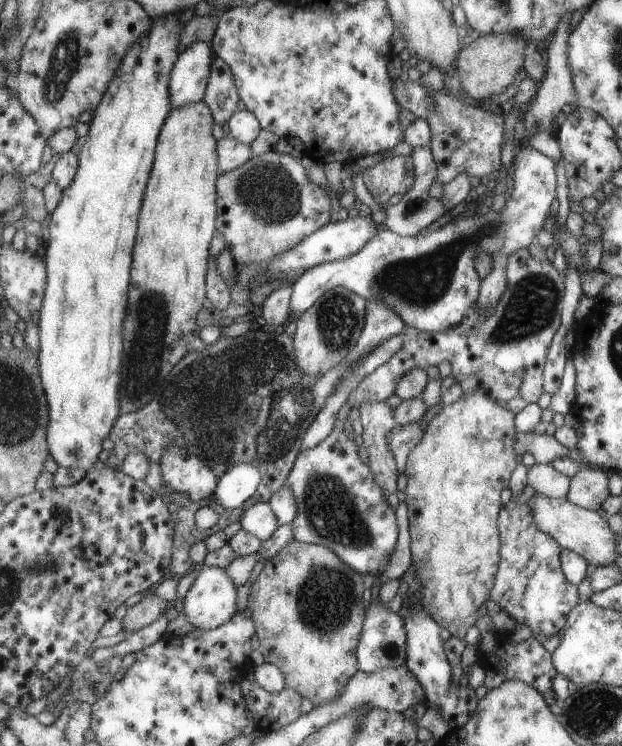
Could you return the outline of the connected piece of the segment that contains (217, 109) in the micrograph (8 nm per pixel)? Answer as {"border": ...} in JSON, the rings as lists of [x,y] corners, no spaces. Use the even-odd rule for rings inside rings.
{"border":[[[222,59],[212,60],[202,101],[210,108],[217,125],[227,122],[237,109],[238,92],[234,76]]]}

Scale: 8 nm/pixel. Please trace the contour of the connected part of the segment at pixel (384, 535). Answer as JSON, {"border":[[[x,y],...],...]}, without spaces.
{"border":[[[332,429],[315,448],[301,450],[284,486],[291,490],[297,506],[290,523],[294,540],[325,546],[359,574],[381,575],[397,538],[393,508],[385,502],[373,472],[359,460],[357,446],[343,430]]]}

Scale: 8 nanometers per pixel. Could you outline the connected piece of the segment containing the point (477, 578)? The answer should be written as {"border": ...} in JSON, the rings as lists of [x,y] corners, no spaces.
{"border":[[[469,390],[469,392],[461,392],[461,396],[455,400],[455,403],[444,405],[441,408],[439,414],[435,416],[428,422],[425,426],[425,431],[423,436],[417,445],[409,452],[406,459],[406,464],[404,465],[404,474],[406,477],[405,486],[405,500],[403,503],[406,505],[407,519],[409,520],[409,536],[411,548],[411,562],[415,568],[420,571],[420,575],[423,578],[424,585],[422,590],[422,601],[420,602],[420,607],[431,616],[431,619],[442,629],[449,632],[451,637],[457,638],[463,642],[467,628],[473,626],[475,622],[475,612],[477,608],[485,602],[487,599],[487,592],[493,584],[493,576],[497,569],[497,564],[499,562],[498,550],[499,550],[499,532],[497,529],[497,516],[499,515],[499,510],[501,510],[501,502],[499,502],[499,494],[501,490],[507,486],[507,480],[517,464],[515,460],[515,448],[514,446],[518,442],[519,433],[515,429],[513,412],[506,410],[503,406],[498,406],[497,403],[491,399],[491,396],[487,394],[485,390]]]}

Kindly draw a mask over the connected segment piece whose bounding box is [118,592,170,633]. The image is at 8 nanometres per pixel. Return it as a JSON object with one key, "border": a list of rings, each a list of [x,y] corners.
{"border":[[[150,592],[131,608],[122,610],[120,616],[118,616],[119,622],[121,622],[121,632],[135,633],[151,624],[157,618],[157,614],[169,606],[169,603],[158,598],[155,593]]]}

